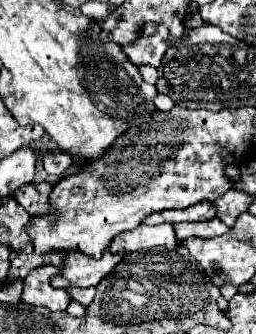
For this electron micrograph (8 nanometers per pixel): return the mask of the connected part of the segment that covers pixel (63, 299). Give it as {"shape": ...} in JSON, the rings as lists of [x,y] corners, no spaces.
{"shape":[[[43,265],[33,269],[25,277],[23,285],[23,301],[29,305],[41,305],[49,311],[65,311],[71,303],[71,297],[65,289],[57,289],[51,285],[51,279],[57,277],[59,269],[53,265]]]}

